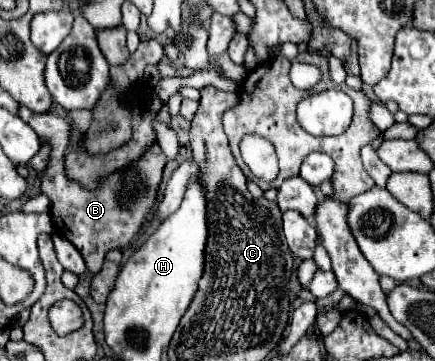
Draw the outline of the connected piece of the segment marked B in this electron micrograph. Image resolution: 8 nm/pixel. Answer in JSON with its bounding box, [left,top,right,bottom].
[20,108,168,274]

